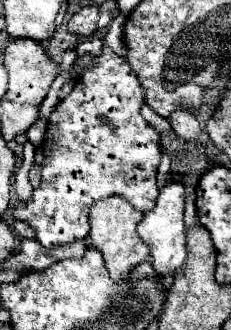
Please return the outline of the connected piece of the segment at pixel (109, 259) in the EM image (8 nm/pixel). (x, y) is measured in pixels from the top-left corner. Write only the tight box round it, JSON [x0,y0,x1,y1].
[90,195,148,281]

